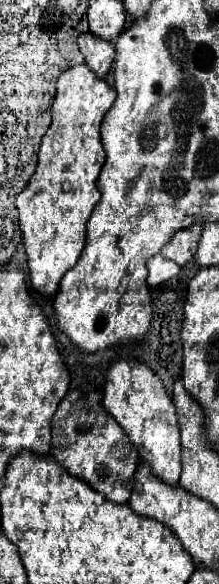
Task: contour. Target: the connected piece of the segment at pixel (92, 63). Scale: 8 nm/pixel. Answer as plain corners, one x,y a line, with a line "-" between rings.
92,33
80,35
78,37
78,47
86,59
86,65
92,69
92,73
98,79
106,79
112,61
114,61
114,45
100,39
100,37
92,37

